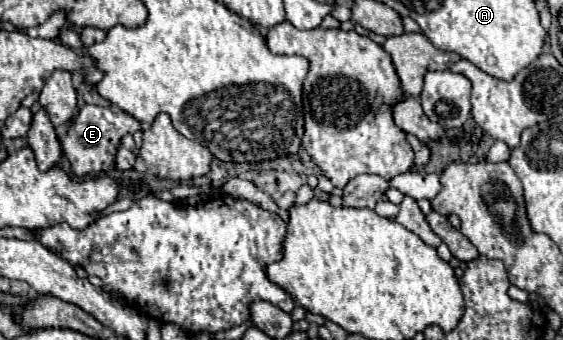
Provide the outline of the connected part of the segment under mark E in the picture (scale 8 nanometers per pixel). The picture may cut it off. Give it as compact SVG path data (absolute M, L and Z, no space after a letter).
M84 106L78 116L72 120L72 126L68 128L68 134L60 140L62 150L70 160L72 172L76 176L86 176L90 172L110 172L114 168L114 156L116 148L124 134L134 134L142 128L142 124L134 116L118 114L112 108L100 108L100 106Z

